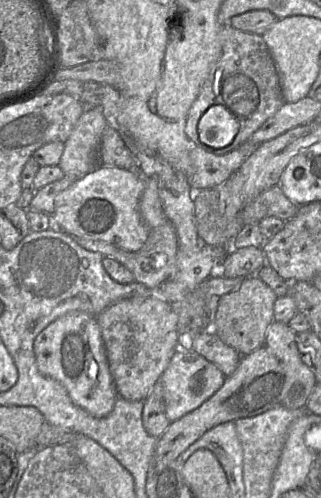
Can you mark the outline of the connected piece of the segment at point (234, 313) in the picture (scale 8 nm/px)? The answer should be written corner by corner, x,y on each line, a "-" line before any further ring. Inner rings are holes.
257,274
247,277
240,287
221,296
213,319
213,331
241,356
265,343
269,325
274,321
275,292

